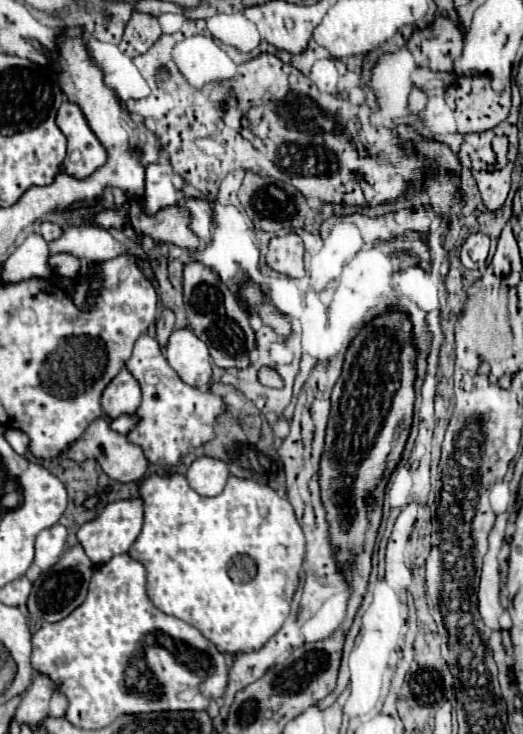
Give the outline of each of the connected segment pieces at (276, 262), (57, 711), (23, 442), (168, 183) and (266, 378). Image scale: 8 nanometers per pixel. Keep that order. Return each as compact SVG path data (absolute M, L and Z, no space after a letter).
M287 233L283 237L273 237L269 241L269 251L265 255L265 263L287 277L303 277L303 239L297 233Z
M59 689L53 693L51 697L51 705L49 705L49 715L51 717L63 717L67 711L67 697L63 697L63 693L59 693Z
M7 429L4 433L4 437L7 439L8 443L13 447L16 453L19 455L24 455L29 446L28 436L18 429Z
M167 161L153 163L147 167L145 199L151 211L177 203L177 189L173 185L173 169Z
M261 367L259 373L257 373L257 379L265 387L275 387L275 389L281 389L283 387L281 375L275 369L271 369L271 367Z

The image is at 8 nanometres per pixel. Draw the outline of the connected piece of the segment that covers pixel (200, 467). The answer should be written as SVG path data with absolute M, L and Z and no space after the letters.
M199 457L191 463L191 467L185 473L189 485L199 493L199 495L219 495L227 483L229 469L223 461L213 459L213 457Z

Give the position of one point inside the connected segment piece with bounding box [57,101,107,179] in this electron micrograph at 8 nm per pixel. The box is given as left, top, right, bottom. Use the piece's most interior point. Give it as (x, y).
(70, 119)

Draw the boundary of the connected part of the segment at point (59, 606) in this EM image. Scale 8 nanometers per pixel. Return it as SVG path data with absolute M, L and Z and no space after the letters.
M79 543L69 547L59 557L59 561L51 569L43 571L39 575L39 579L33 583L33 589L31 589L31 595L27 601L29 613L41 623L55 623L55 621L61 621L63 617L67 617L71 611L75 611L85 601L93 569L95 569L95 565L85 555L85 551Z

